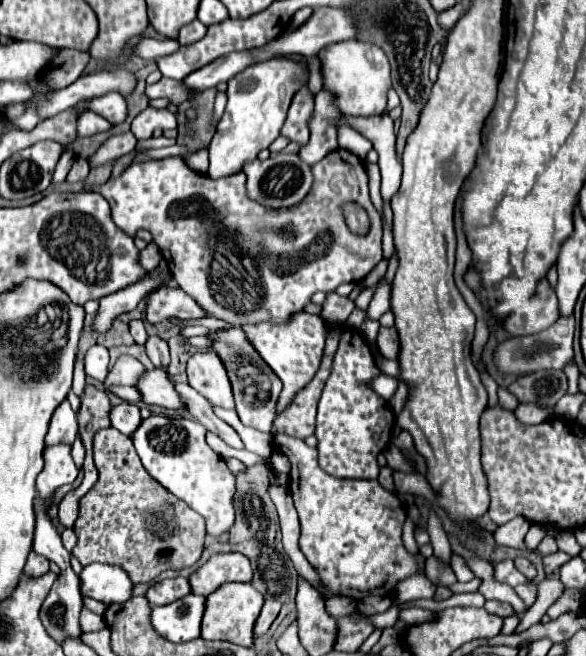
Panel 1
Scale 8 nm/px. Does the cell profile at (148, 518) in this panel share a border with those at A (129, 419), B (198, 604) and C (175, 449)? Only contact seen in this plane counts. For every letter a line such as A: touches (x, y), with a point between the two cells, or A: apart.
A: touches (120, 431)
B: apart
C: touches (168, 489)

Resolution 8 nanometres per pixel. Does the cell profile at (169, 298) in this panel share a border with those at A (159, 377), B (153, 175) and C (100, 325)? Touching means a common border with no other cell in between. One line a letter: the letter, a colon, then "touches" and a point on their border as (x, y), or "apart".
A: apart
B: touches (194, 299)
C: touches (152, 290)

